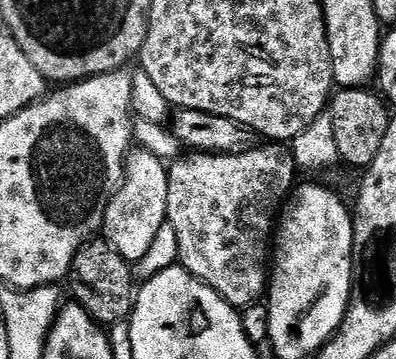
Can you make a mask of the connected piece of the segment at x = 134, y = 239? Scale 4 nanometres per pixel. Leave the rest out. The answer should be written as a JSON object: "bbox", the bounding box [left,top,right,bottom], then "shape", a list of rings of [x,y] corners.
{"bbox":[104,148,169,263],"shape":[[[145,148],[133,149],[125,164],[125,177],[119,191],[112,196],[104,215],[105,239],[124,260],[139,263],[149,253],[161,226],[167,223],[169,178],[165,161]]]}

